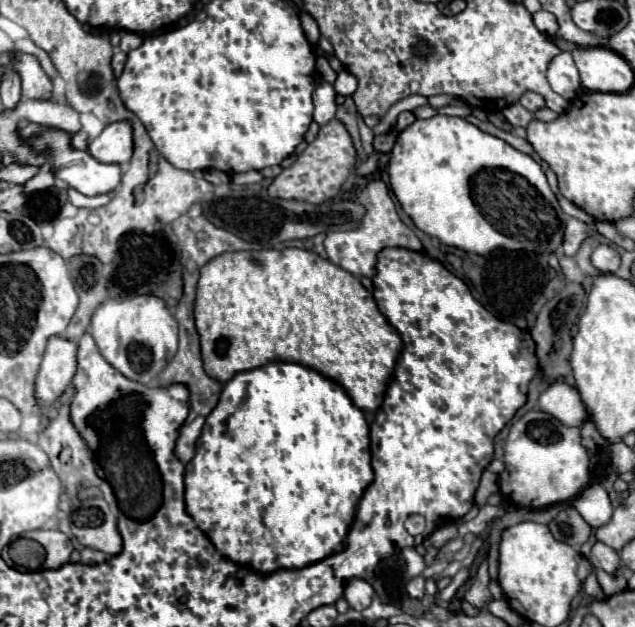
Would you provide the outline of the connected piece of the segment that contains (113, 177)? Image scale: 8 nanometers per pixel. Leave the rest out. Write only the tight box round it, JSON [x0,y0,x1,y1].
[17,122,121,196]

